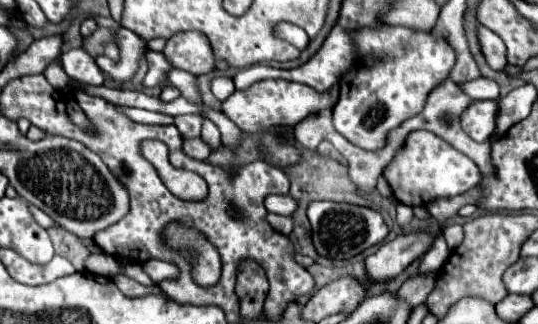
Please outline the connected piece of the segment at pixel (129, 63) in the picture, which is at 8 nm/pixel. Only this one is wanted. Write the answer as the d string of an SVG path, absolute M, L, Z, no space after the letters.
M119 27L115 31L115 39L117 39L117 47L119 47L119 61L113 61L105 55L95 57L95 61L109 79L123 85L135 77L135 73L139 69L139 61L147 53L147 41L125 27Z

